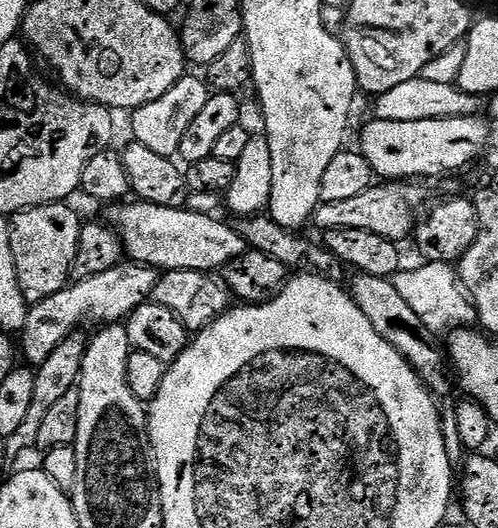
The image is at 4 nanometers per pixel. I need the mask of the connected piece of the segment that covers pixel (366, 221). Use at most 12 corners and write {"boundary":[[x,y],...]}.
{"boundary":[[378,182],[319,203],[326,232],[372,230],[395,242],[416,227],[414,182]]}

